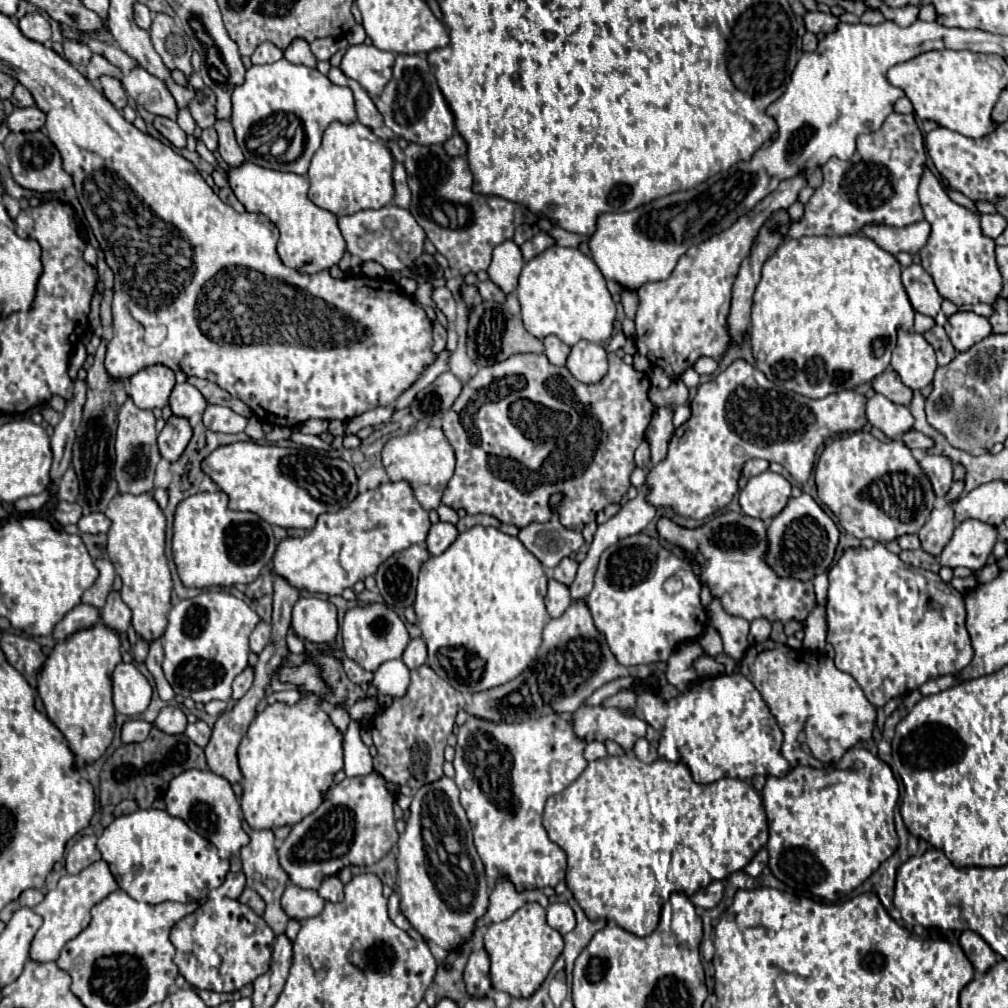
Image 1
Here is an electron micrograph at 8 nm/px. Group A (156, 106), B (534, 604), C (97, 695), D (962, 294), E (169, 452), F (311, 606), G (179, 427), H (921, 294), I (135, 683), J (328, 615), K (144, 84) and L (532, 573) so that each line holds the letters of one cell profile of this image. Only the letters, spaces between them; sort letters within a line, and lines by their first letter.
A K
B L
C
D
E G
F J
H
I

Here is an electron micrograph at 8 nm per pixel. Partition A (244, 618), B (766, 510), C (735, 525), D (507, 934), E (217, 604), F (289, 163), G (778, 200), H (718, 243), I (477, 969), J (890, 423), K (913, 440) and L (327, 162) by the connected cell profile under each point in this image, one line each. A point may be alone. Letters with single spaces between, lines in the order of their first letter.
A E
B
C
D
F
G H
I
J
K
L

